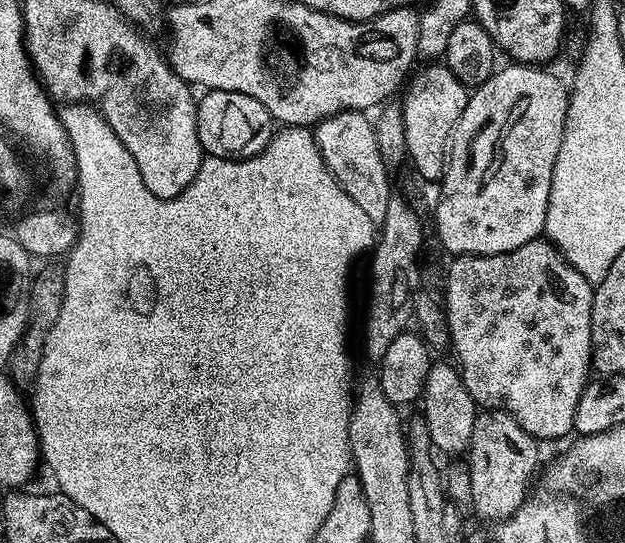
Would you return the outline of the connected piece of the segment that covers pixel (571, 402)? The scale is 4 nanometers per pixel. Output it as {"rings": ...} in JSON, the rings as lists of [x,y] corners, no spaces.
{"rings":[[[537,239],[502,255],[485,257],[457,256],[448,269],[448,282],[444,285],[442,308],[448,317],[448,330],[452,336],[451,352],[456,353],[460,378],[466,383],[466,391],[476,400],[481,410],[501,409],[525,429],[531,437],[544,441],[556,441],[567,433],[573,432],[574,411],[578,408],[578,399],[590,380],[592,368],[592,332],[590,331],[590,311],[592,310],[593,282],[586,280],[547,239]]]}

